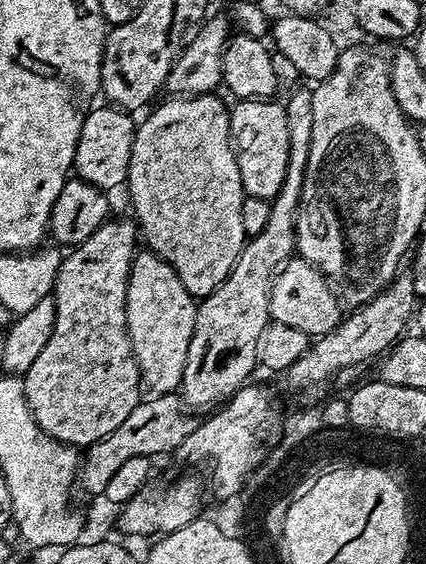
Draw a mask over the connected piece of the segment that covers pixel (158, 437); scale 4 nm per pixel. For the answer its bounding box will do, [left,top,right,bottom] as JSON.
[80,394,196,496]

